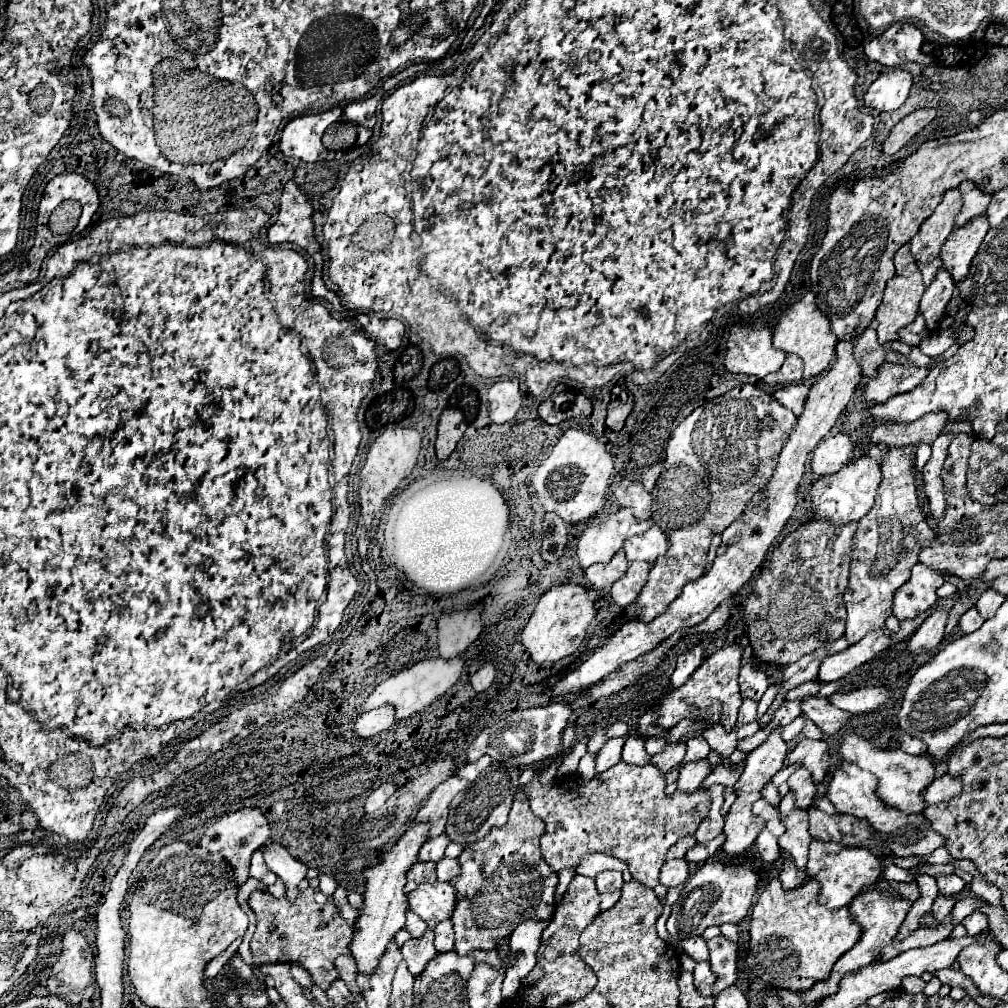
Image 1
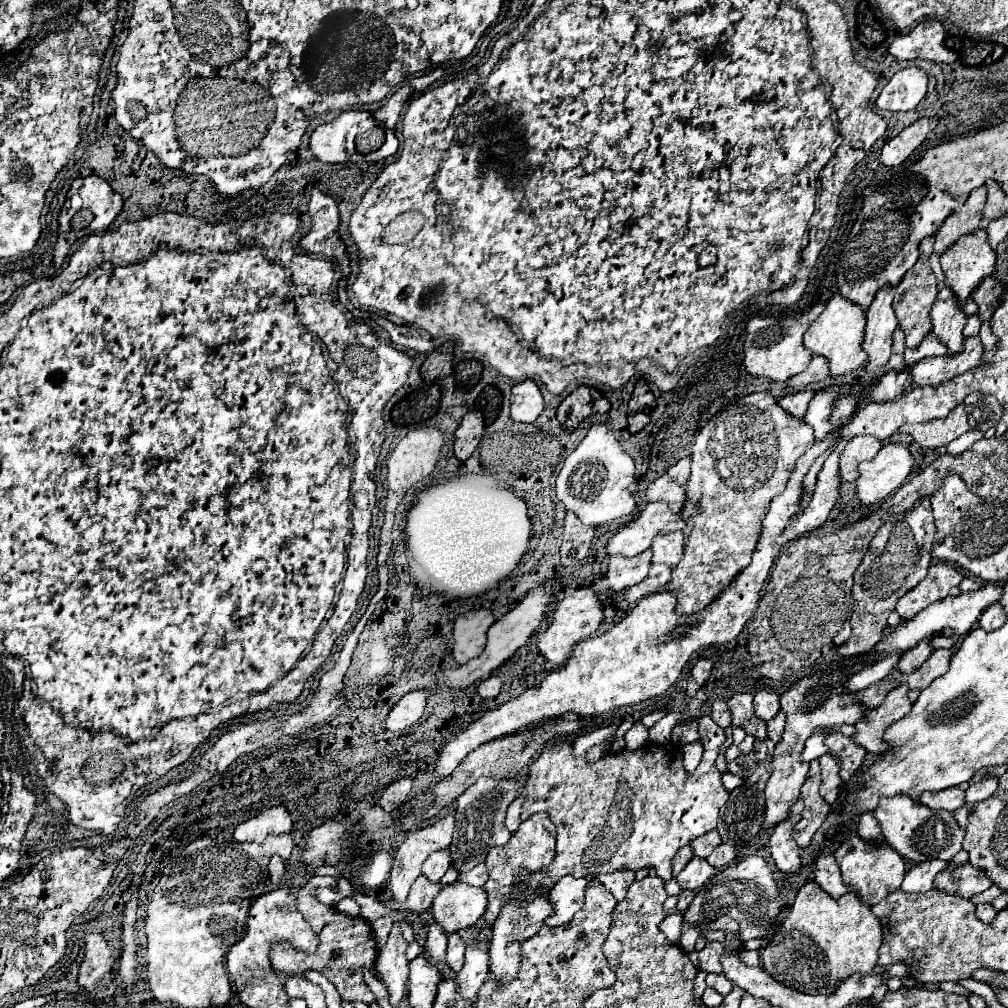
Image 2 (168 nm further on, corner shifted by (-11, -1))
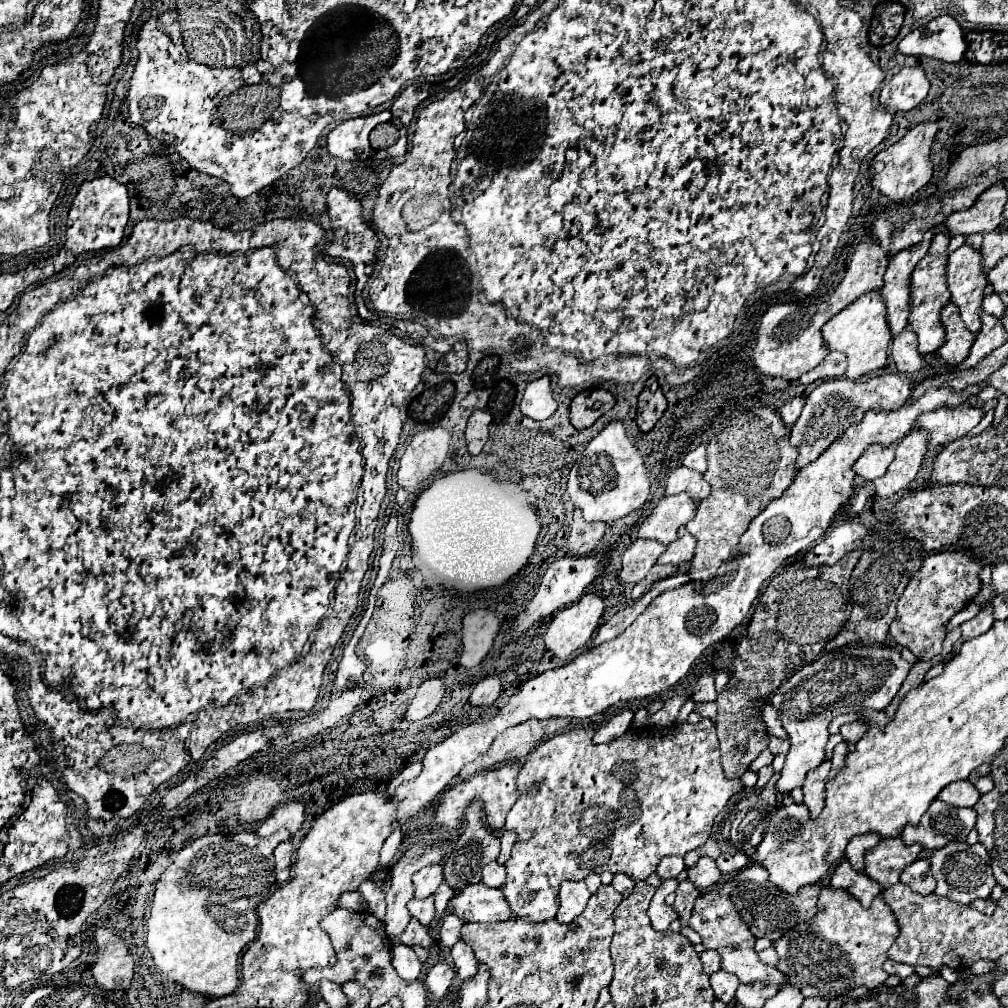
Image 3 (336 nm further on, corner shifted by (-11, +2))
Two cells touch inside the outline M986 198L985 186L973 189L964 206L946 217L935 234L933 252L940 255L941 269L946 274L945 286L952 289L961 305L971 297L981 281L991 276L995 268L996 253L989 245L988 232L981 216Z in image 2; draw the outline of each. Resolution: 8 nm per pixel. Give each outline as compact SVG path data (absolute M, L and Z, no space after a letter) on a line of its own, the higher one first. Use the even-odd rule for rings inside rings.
M985 186L973 189L964 206L960 207L946 217L940 229L936 231L933 252L941 255L945 253L952 244L955 244L963 234L976 231L984 227L981 212L987 198Z
M978 228L976 231L963 234L955 244L952 244L951 248L940 255L941 269L946 274L945 286L952 289L962 305L971 297L980 282L991 276L995 261L996 253L989 245L986 228Z

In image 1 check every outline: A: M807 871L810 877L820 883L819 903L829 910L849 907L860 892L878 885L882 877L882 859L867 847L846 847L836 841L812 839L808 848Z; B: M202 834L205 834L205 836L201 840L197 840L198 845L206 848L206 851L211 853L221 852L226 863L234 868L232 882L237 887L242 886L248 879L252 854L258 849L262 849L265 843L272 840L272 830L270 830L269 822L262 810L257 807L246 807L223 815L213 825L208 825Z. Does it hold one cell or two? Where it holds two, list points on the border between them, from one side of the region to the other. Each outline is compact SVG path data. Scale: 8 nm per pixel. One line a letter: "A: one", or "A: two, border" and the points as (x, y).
A: one
B: one

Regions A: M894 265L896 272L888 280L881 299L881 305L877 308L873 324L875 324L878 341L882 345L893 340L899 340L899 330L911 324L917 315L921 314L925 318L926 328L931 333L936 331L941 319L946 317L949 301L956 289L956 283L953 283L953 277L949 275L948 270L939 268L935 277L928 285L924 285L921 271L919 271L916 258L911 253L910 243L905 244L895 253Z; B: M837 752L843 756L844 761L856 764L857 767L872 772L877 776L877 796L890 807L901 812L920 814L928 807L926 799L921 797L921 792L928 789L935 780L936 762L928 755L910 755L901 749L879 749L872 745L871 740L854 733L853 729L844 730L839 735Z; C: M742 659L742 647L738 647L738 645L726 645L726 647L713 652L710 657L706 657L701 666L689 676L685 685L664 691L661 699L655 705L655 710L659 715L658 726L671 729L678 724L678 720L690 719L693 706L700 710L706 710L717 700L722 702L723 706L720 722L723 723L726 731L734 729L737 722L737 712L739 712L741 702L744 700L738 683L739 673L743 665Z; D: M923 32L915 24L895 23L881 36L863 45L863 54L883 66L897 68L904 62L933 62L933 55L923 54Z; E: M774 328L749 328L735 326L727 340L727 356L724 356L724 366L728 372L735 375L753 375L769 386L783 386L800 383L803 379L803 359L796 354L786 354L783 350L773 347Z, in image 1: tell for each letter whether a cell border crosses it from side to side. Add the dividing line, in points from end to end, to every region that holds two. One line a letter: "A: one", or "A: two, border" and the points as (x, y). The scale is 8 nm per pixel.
A: two, border (926, 285), (919, 300), (920, 313)
B: one
C: one
D: one
E: two, border (787, 354), (783, 363), (775, 371), (760, 379)

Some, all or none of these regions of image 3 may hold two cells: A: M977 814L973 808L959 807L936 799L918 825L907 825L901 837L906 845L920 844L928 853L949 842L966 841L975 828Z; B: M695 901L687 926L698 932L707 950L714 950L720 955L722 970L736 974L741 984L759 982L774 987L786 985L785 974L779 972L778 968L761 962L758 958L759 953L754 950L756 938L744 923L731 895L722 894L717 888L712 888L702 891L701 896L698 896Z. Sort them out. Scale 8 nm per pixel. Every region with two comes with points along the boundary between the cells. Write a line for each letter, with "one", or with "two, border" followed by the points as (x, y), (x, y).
A: one
B: one

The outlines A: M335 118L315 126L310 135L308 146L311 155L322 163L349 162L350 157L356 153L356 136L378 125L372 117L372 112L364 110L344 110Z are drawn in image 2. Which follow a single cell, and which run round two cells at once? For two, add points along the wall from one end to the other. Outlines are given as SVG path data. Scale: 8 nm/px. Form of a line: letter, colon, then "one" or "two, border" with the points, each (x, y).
A: one

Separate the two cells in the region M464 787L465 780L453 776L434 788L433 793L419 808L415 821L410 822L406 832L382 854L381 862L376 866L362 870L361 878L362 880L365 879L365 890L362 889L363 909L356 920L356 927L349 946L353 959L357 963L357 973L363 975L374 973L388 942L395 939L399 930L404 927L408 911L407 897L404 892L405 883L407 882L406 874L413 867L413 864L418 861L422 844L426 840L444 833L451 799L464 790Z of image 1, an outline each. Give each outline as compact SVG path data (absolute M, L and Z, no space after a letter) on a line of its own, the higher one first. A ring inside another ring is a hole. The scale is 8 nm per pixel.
M458 776L449 777L434 788L415 816L414 823L429 824L427 838L435 838L445 831L451 799L465 787L465 780Z
M410 822L406 832L382 854L381 862L362 870L361 878L365 879L365 890L362 889L363 909L356 920L349 946L353 959L357 963L357 973L363 975L374 973L388 942L395 939L399 930L404 927L408 911L407 897L404 892L406 874L418 861L421 846L428 840L428 832L429 824Z

